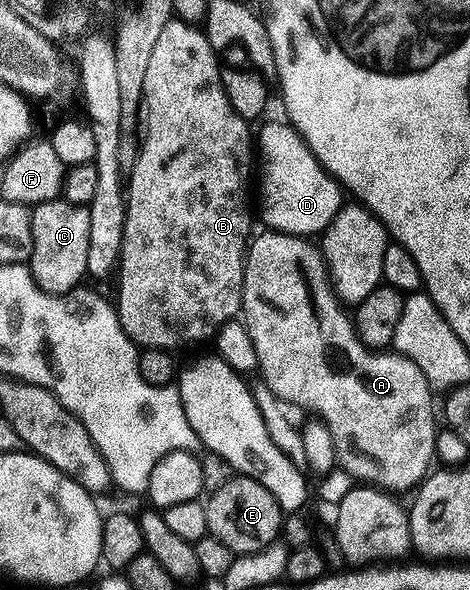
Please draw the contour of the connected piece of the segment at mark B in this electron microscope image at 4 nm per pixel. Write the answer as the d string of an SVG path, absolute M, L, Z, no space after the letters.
M172 20L169 24L165 24L165 32L161 32L161 37L157 39L157 48L153 48L153 57L149 60L149 73L145 76L145 96L143 97L143 108L141 111L141 141L135 156L135 164L130 167L129 170L129 185L125 190L127 219L125 220L123 250L119 257L117 269L117 279L119 278L119 302L117 301L119 323L123 331L131 337L131 341L143 350L169 350L179 352L182 346L195 346L198 342L207 341L207 343L210 343L212 339L218 335L219 330L225 328L225 324L236 321L243 312L243 285L245 284L245 272L247 271L247 252L249 243L253 238L253 233L251 234L251 158L253 162L253 130L244 118L237 116L233 104L229 104L229 96L223 87L225 74L224 71L219 71L219 58L220 55L209 44L206 33L204 33L198 25Z

